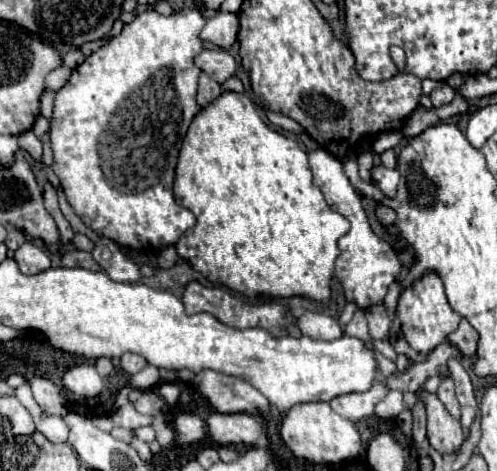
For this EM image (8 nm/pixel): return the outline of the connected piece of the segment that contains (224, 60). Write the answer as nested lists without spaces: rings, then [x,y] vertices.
[[[205,49],[201,55],[197,55],[195,63],[201,71],[205,71],[213,81],[221,85],[235,75],[235,67],[237,67],[235,59],[225,49]]]

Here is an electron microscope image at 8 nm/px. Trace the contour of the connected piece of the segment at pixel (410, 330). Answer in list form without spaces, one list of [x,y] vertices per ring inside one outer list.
[[[425,273],[417,283],[413,283],[409,289],[401,291],[397,315],[401,321],[401,333],[405,341],[417,351],[417,353],[431,353],[437,345],[445,343],[449,333],[453,333],[461,321],[461,315],[451,309],[445,289],[437,273]]]

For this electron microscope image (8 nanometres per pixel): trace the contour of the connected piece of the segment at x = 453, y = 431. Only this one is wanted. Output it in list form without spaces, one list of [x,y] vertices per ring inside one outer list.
[[[423,393],[423,401],[427,407],[427,439],[429,439],[429,445],[439,455],[455,453],[465,439],[461,421],[453,419],[453,415],[449,415],[445,411],[445,407],[437,399],[437,395]]]

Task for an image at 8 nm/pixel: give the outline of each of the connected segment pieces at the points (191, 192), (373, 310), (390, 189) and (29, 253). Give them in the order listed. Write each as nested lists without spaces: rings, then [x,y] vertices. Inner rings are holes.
[[[223,91],[193,117],[179,151],[173,197],[197,219],[195,227],[175,243],[177,253],[209,281],[223,283],[245,295],[301,295],[327,303],[335,259],[341,253],[337,239],[349,231],[349,221],[335,213],[313,185],[307,151],[301,143],[265,125],[249,97]]]
[[[375,305],[375,307],[369,307],[365,311],[365,317],[369,321],[369,333],[373,339],[387,339],[389,335],[389,327],[391,327],[391,319],[385,311],[383,305]]]
[[[377,165],[371,169],[371,181],[375,181],[375,185],[387,195],[387,197],[395,197],[397,185],[399,185],[399,171],[397,169],[387,169],[383,165]]]
[[[25,241],[17,251],[15,251],[15,261],[19,269],[27,275],[41,273],[51,267],[51,257],[47,255],[45,249],[35,245],[33,241]]]

